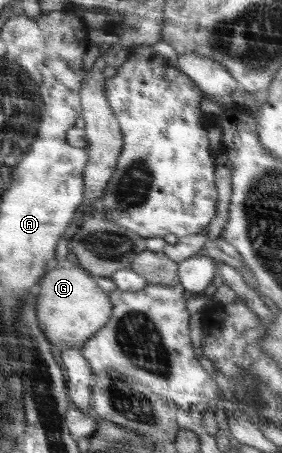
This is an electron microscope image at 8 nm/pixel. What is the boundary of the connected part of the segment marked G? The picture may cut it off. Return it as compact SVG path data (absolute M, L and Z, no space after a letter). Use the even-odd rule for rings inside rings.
M74 264L56 265L44 274L39 282L35 300L38 325L47 339L60 350L81 348L89 337L101 330L113 311L109 293L104 292L89 271Z

